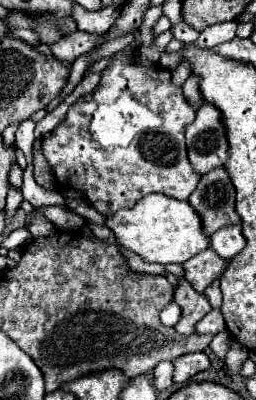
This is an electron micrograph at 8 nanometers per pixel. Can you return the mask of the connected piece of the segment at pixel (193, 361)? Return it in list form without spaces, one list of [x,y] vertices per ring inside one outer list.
[[[193,352],[193,354],[183,354],[179,358],[173,360],[175,372],[173,372],[173,382],[183,384],[187,382],[191,376],[195,376],[201,370],[209,368],[209,358],[205,352]]]

